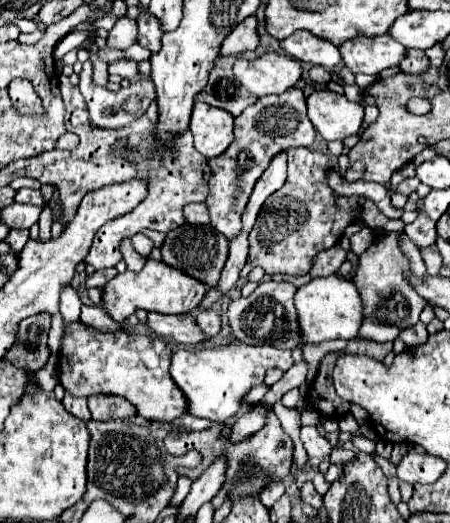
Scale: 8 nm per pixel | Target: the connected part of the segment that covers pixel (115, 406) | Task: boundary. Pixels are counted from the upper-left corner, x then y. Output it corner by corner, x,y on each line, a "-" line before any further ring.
90,396
88,408
92,412
92,420
124,420
130,416
136,416
136,408
122,400
122,396

